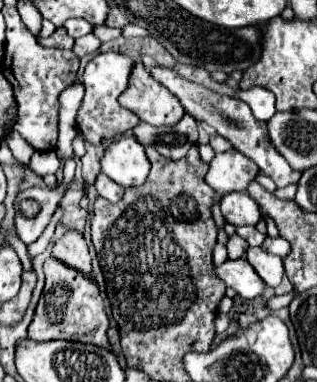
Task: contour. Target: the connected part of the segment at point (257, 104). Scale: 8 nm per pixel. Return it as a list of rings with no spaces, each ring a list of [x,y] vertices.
[[[252,87],[248,91],[240,91],[233,97],[240,97],[242,101],[246,101],[254,113],[254,117],[258,117],[260,121],[268,121],[274,113],[274,93],[264,89],[264,87]]]

